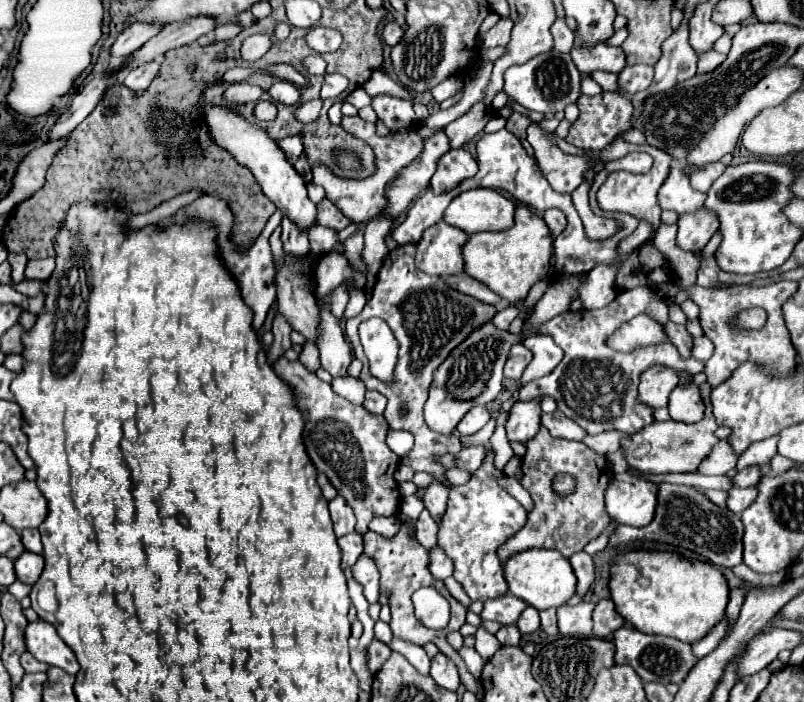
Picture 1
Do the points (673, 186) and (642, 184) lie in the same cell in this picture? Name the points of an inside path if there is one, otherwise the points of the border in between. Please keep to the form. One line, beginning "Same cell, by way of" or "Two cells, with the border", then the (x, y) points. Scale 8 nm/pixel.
Two cells, with the border (661, 210), (658, 203), (658, 191), (660, 187), (663, 187), (664, 181), (668, 179), (671, 166), (674, 163)

